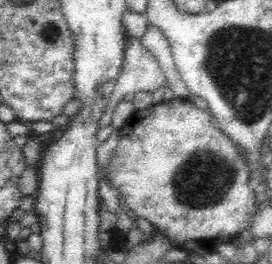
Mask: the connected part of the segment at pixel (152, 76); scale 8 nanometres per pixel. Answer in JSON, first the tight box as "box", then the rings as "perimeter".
{"box":[98,35,165,127],"perimeter":[[[127,35],[121,73],[116,79],[98,127],[105,127],[112,122],[115,107],[127,93],[137,93],[138,91],[153,93],[163,87],[165,82],[165,74],[159,67],[155,56],[141,44],[139,38]]]}

